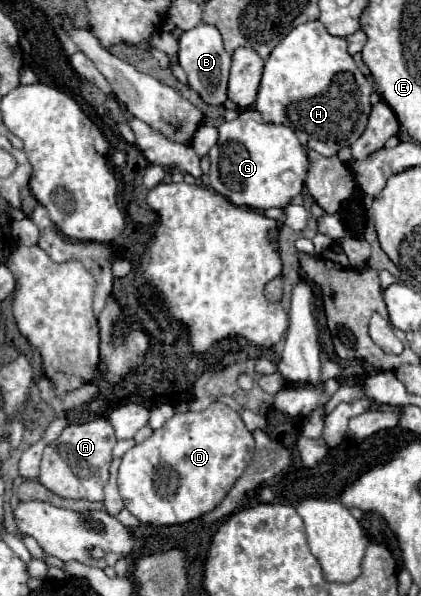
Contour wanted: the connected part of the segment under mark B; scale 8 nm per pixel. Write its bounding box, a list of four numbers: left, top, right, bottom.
[180,22,230,106]

